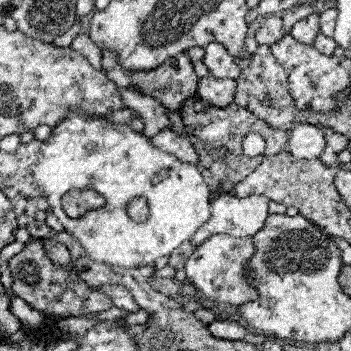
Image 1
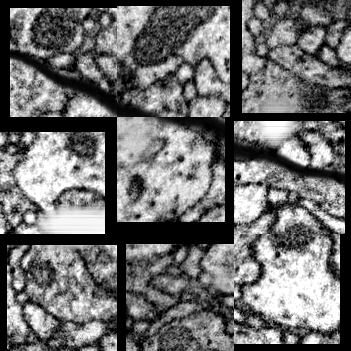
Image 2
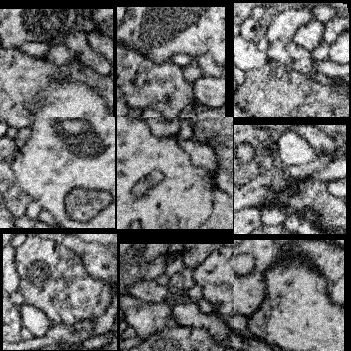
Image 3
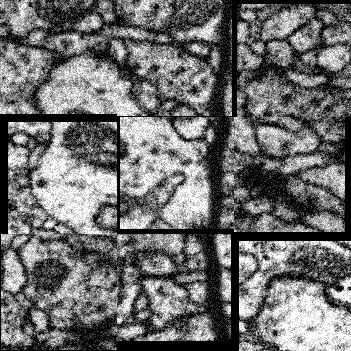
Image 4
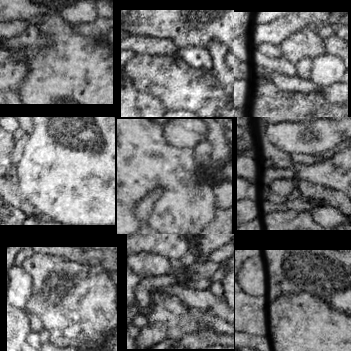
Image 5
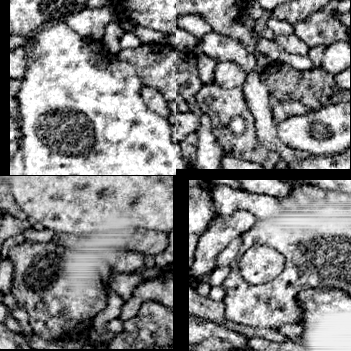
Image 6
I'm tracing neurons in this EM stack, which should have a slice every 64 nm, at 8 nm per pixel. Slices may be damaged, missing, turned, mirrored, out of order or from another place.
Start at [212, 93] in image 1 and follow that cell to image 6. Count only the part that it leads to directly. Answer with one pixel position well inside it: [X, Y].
[228, 76]

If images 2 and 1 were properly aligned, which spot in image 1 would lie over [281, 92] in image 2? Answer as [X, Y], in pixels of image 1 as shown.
[278, 85]

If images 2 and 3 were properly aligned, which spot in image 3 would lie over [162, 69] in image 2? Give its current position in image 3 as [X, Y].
[163, 54]

